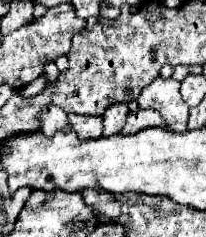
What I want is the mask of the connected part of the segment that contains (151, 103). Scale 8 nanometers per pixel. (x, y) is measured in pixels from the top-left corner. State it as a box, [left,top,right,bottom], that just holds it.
[137,77,187,131]

